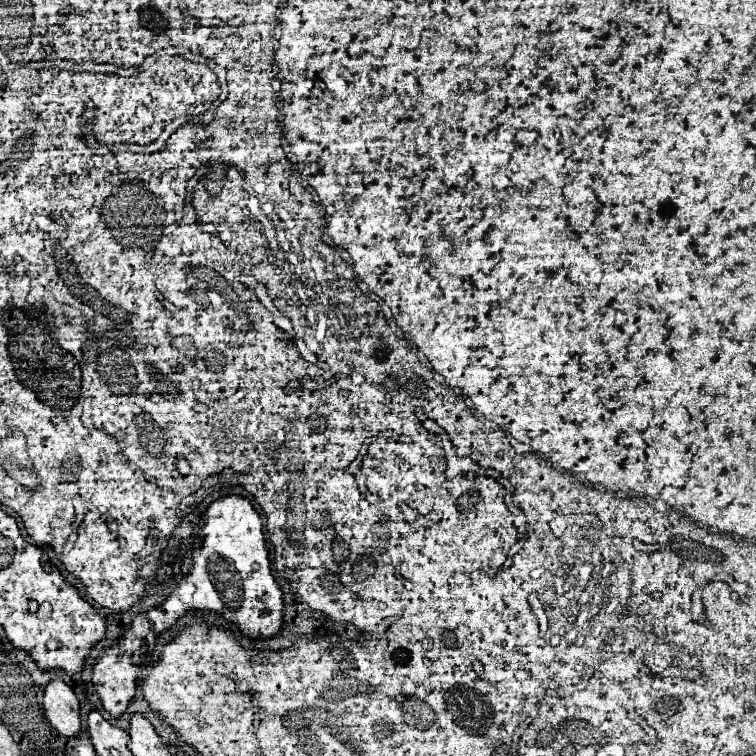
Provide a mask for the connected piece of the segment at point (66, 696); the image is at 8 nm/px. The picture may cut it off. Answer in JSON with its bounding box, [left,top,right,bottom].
[43,679,83,737]

